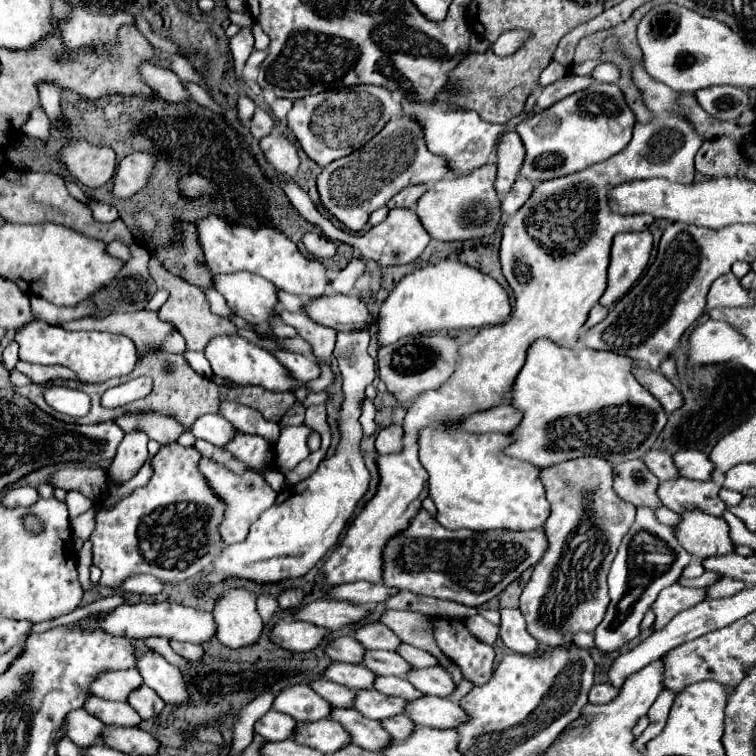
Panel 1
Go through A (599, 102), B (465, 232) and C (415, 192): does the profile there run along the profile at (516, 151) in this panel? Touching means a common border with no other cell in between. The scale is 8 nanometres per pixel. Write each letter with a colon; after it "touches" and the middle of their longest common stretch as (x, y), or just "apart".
A: touches (524, 151)
B: touches (495, 178)
C: apart

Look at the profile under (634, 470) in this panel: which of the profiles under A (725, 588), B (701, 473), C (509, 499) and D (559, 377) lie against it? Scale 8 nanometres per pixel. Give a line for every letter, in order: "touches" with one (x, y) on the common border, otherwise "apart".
A: apart
B: apart
C: apart
D: touches (626, 460)

